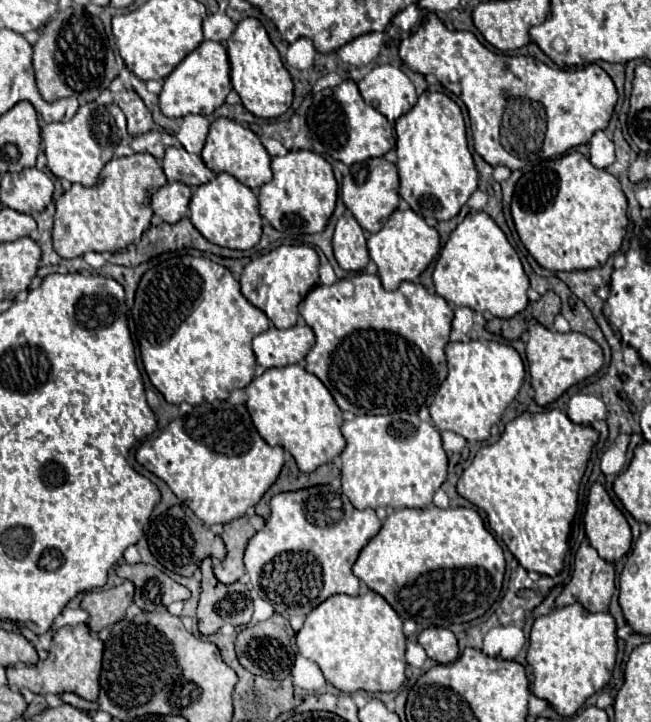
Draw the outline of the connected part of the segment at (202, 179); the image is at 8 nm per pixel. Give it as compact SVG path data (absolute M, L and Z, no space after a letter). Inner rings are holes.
M168 147L162 159L162 169L168 181L180 181L190 187L198 187L216 177L204 165L200 155L190 155L184 147Z

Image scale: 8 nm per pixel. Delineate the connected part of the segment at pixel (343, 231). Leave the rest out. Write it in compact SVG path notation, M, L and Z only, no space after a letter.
M344 211L344 215L336 223L334 239L332 239L336 261L346 271L362 271L368 265L368 247L364 229L358 225L354 215L350 211Z

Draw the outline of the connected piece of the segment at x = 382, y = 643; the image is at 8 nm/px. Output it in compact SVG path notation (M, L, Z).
M368 591L366 595L350 597L350 595L332 595L316 609L306 615L304 627L296 633L296 645L306 659L312 659L324 673L326 681L332 683L342 693L354 691L396 691L406 679L406 637L402 633L402 619L388 605L388 601L376 591Z

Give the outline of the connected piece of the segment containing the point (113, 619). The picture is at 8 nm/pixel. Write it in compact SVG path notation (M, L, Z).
M124 581L120 587L104 591L88 591L82 599L82 609L90 613L88 627L94 633L98 633L106 625L118 623L126 615L132 597L134 597L134 585L130 581Z

